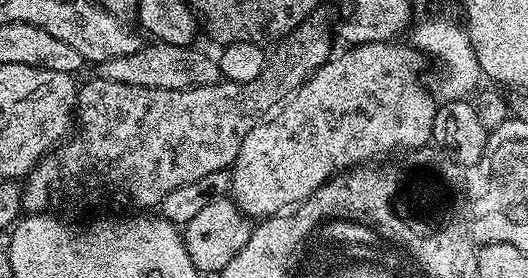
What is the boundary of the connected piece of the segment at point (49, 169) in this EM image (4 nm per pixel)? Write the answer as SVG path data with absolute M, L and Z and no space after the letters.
M316 17L307 19L275 44L273 51L276 52L267 56L262 73L254 77L254 81L221 81L181 91L142 89L138 85L122 85L99 77L93 77L89 83L81 82L76 93L74 116L78 126L71 137L59 147L52 148L36 168L28 172L22 183L23 210L28 213L64 213L67 207L100 207L103 203L129 203L132 209L156 209L162 197L178 189L178 185L190 185L190 181L198 181L209 173L229 170L238 157L238 149L242 149L242 141L246 141L246 133L258 126L269 112L279 108L322 64L333 58L332 39L318 20Z

